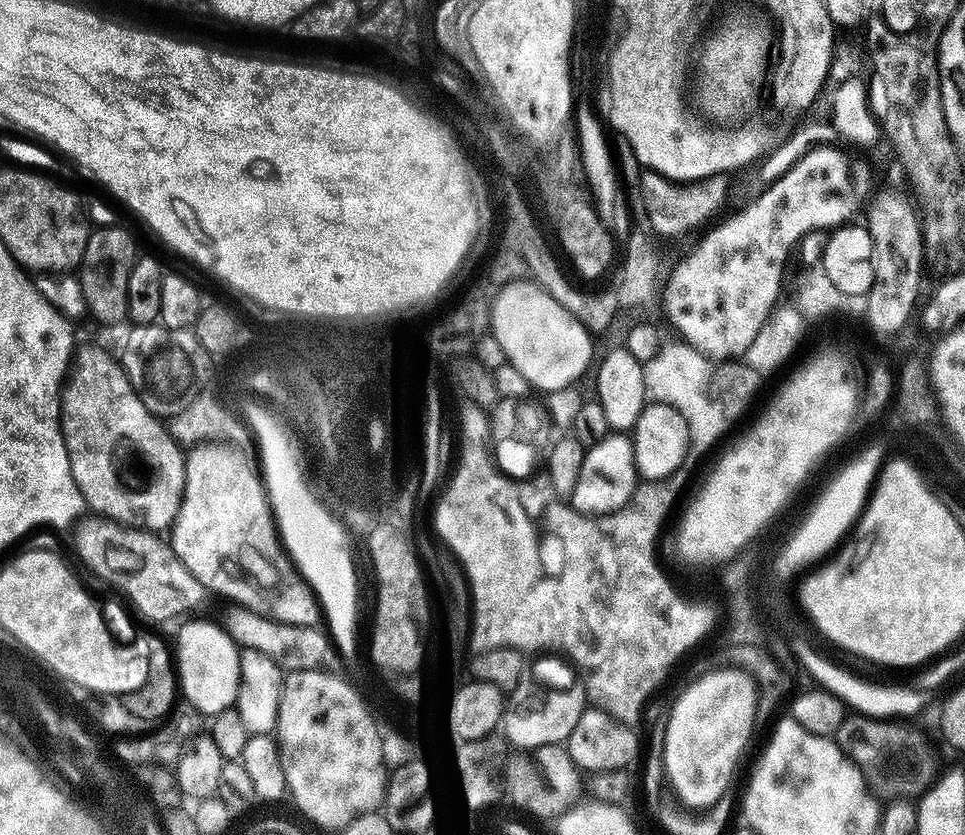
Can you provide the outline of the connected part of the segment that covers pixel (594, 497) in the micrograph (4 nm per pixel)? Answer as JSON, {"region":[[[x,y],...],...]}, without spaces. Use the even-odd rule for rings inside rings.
{"region":[[[609,434],[605,440],[600,440],[593,448],[585,451],[582,470],[578,474],[578,482],[570,497],[571,507],[575,508],[577,512],[583,512],[585,516],[604,516],[608,512],[617,512],[623,504],[628,503],[637,483],[638,473],[631,439],[624,434]]]}

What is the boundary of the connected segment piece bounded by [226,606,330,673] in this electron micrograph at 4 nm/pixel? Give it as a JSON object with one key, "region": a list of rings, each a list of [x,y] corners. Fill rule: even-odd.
{"region":[[[239,606],[231,609],[230,624],[226,626],[228,634],[236,641],[241,649],[249,648],[266,654],[285,673],[310,672],[319,669],[328,660],[328,648],[330,652],[330,640],[319,627],[298,626],[297,624],[283,624],[277,620],[271,620],[248,608]]]}

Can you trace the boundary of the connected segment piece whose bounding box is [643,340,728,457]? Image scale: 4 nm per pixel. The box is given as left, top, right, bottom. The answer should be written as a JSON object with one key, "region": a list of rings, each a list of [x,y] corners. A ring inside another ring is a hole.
{"region":[[[678,341],[674,344],[663,343],[659,351],[656,352],[654,358],[645,361],[644,364],[644,392],[645,397],[652,402],[666,405],[673,405],[679,413],[682,414],[687,422],[690,430],[689,453],[695,457],[704,453],[719,436],[722,428],[727,423],[727,418],[724,414],[724,407],[721,403],[709,395],[710,382],[714,380],[714,366],[707,357],[701,355],[696,348],[689,344]]]}

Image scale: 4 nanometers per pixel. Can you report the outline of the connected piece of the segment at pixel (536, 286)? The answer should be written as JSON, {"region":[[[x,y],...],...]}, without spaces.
{"region":[[[520,279],[501,288],[490,304],[490,332],[505,351],[507,363],[516,367],[533,389],[541,388],[545,394],[571,389],[592,360],[593,337],[588,329],[539,283]]]}

